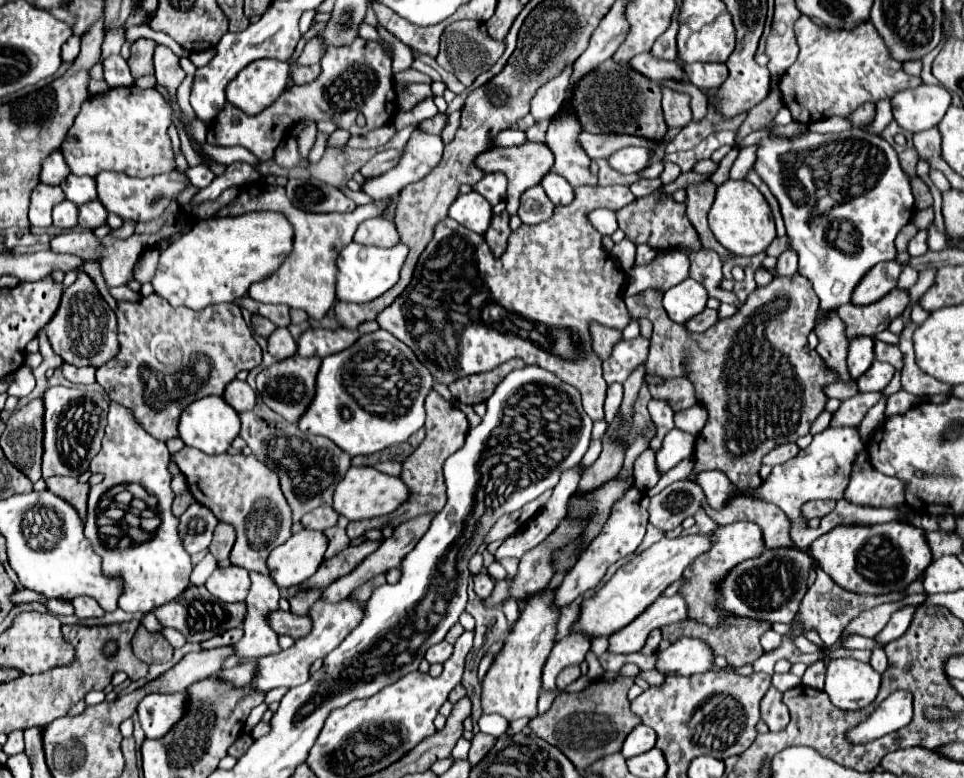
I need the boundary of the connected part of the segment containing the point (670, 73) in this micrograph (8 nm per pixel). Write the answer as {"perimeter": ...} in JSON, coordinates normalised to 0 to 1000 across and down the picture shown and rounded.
{"perimeter":[[[663,69],[659,72],[652,85],[657,90],[663,90],[663,95],[667,95],[669,100],[682,105],[688,100],[698,100],[698,103],[706,103],[709,93],[706,85],[702,80],[690,80],[690,77],[679,77],[675,69]]]}

